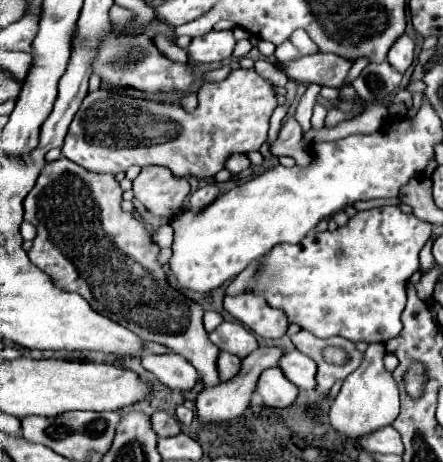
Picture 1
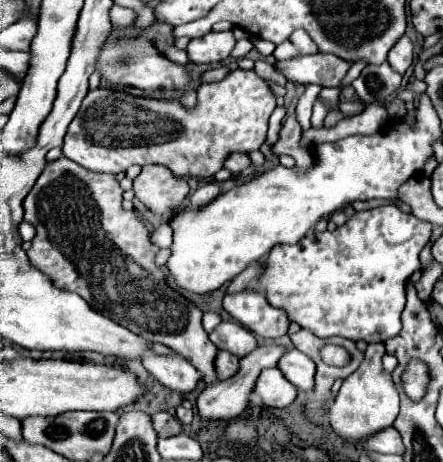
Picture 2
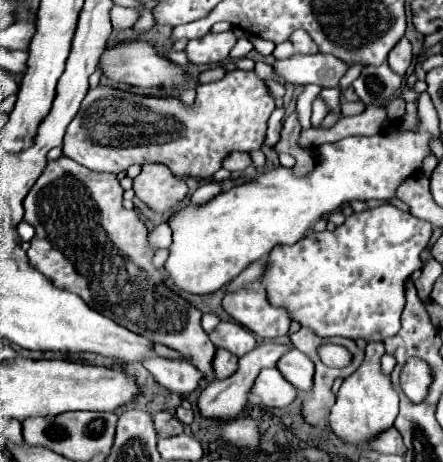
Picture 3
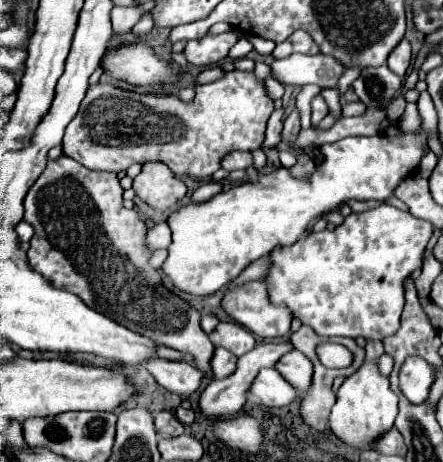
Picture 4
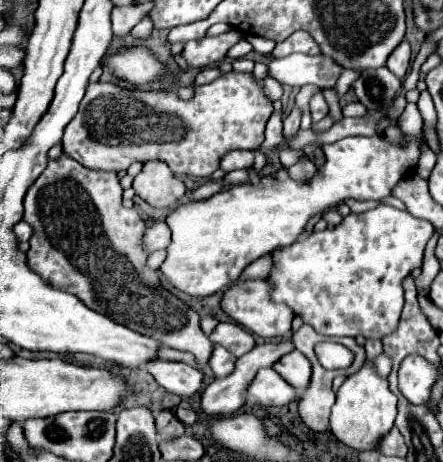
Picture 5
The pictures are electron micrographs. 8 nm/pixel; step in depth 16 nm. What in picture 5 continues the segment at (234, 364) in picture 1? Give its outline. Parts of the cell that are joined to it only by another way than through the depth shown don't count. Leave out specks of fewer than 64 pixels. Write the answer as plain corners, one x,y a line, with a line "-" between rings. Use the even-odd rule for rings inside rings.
214,346
210,368
212,368
212,372
214,372
216,378
228,376
234,370
234,364
236,364
236,356
232,356
228,350
224,350
220,346

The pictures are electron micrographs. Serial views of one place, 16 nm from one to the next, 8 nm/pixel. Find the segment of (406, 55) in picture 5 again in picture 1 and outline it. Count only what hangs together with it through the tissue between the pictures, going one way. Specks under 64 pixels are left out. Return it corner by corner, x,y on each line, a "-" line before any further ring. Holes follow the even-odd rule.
402,34
396,44
390,48
388,52
388,62
392,64
392,68
396,68
398,72
406,72
408,66
414,60
414,40
408,34

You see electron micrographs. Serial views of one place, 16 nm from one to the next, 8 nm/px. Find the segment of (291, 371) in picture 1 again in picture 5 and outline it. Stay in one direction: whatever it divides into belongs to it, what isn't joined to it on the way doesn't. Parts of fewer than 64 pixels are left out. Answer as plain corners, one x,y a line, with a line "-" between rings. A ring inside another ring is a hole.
292,350
288,354
284,354
276,364
274,364
274,370
284,376
288,380
288,384
292,384
294,388
308,388
310,384
310,376
312,376
312,364
310,360
298,352
298,350

